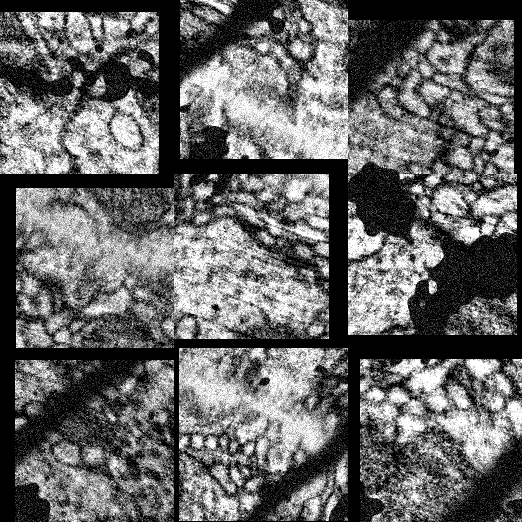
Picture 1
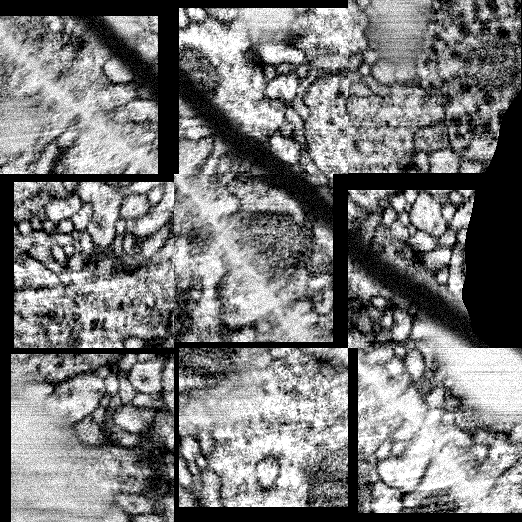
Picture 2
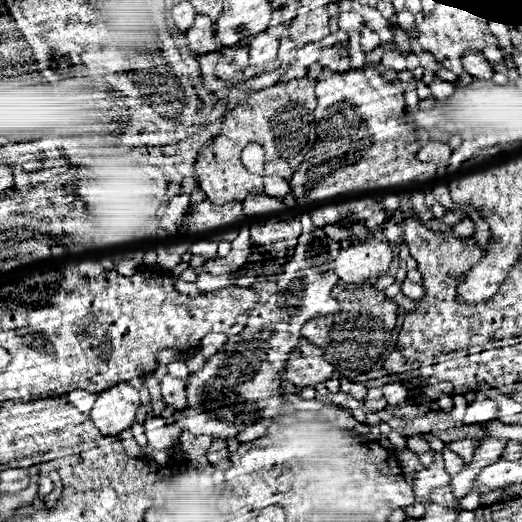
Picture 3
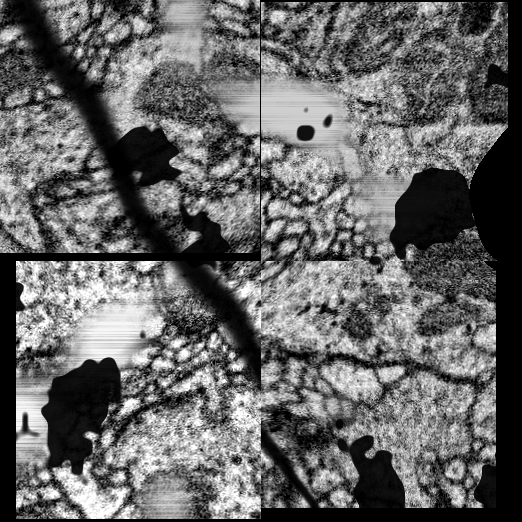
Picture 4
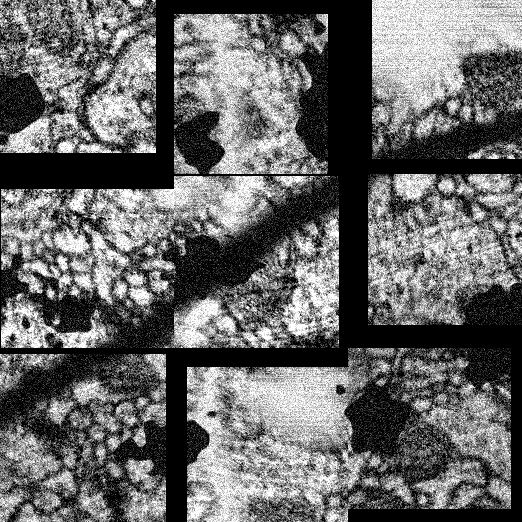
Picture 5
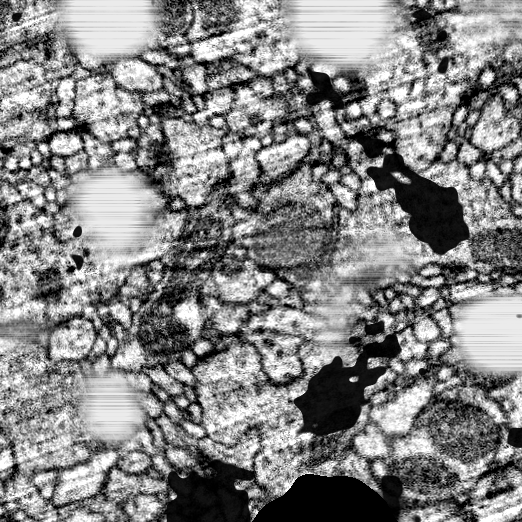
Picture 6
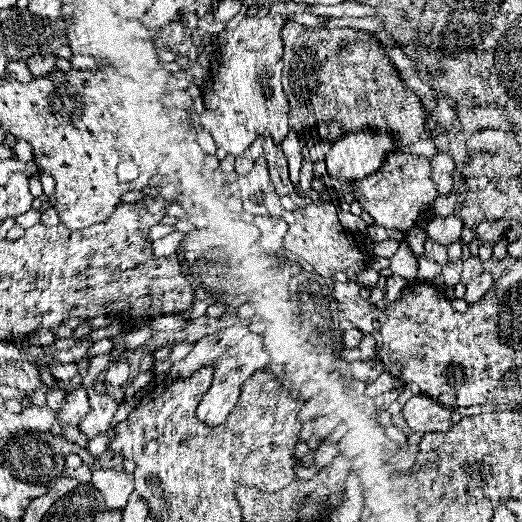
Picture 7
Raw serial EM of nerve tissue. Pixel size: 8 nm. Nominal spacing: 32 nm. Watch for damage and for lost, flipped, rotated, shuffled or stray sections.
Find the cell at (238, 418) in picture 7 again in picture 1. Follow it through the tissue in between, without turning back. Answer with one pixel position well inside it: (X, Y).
(251, 301)

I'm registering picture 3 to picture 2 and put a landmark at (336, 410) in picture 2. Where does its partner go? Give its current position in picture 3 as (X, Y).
(351, 473)

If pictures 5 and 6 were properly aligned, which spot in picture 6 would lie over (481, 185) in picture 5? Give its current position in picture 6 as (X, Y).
(484, 143)

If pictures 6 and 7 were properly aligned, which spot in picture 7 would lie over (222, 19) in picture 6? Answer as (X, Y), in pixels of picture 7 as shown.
(261, 90)

